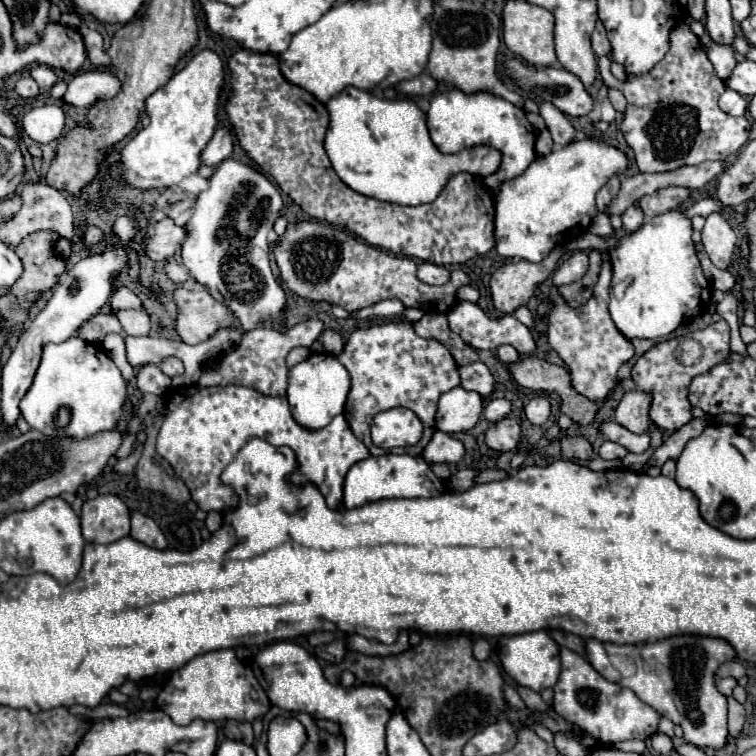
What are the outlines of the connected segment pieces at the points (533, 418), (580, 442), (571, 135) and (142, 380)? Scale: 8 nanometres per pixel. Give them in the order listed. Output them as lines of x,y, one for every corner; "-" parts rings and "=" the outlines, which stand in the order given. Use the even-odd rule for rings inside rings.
535,396
525,404
525,416
531,424
537,424
537,426
545,424
549,414
551,414
551,404
545,396
=
561,432
559,442
561,442
561,456
567,460
589,460
593,454
593,448
585,436
571,436
567,432
=
539,102
539,108
541,108
541,116
547,124
547,130
551,132
553,142
557,146
567,146
569,142
575,140
575,128
561,110
557,110
549,102
=
147,364
137,374
137,390
141,394
165,394
171,388
171,378
161,372
159,366

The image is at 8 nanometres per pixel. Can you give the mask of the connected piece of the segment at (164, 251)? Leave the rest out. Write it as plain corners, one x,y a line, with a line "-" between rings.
163,218
155,226
155,234
147,244
147,254
151,260
165,262
175,256
175,252
185,242
185,228
177,226
171,218

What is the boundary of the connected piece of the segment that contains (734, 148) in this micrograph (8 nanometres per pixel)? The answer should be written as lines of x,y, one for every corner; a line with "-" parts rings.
675,26
669,42
671,48
665,58
639,78
619,81
610,72
611,60
607,56
597,61
603,82
608,87
618,88
627,98
621,130
635,152
639,170
645,174
669,172
705,160
725,160
745,146
751,128
747,118
733,118
717,106
725,84
715,76
703,44
689,26

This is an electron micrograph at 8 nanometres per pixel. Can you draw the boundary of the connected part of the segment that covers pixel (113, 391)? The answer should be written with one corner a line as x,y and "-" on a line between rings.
73,336
61,344
45,346
35,380
19,408
33,430
55,438
71,436
81,440
95,432
115,428
123,412
125,396
127,384
107,352
101,346

